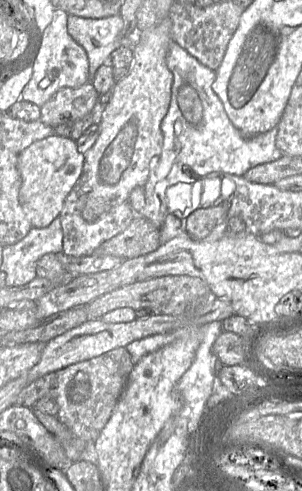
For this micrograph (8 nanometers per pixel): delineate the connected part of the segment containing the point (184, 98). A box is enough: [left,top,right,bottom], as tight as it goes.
[138,41,283,228]

